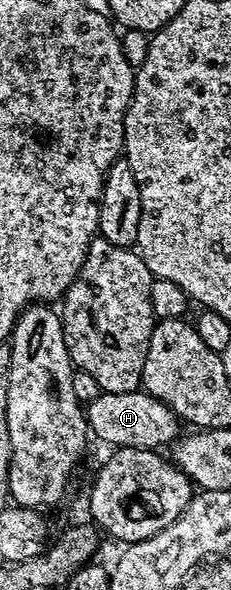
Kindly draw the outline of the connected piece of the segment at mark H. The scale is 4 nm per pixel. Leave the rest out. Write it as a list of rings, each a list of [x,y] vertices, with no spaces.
[[[100,391],[97,399],[86,402],[85,412],[90,436],[94,440],[96,437],[97,440],[104,441],[105,444],[111,445],[110,447],[115,449],[154,449],[159,451],[164,448],[162,445],[174,446],[181,436],[179,416],[169,407],[165,407],[163,403],[142,391],[134,393],[104,393]]]

